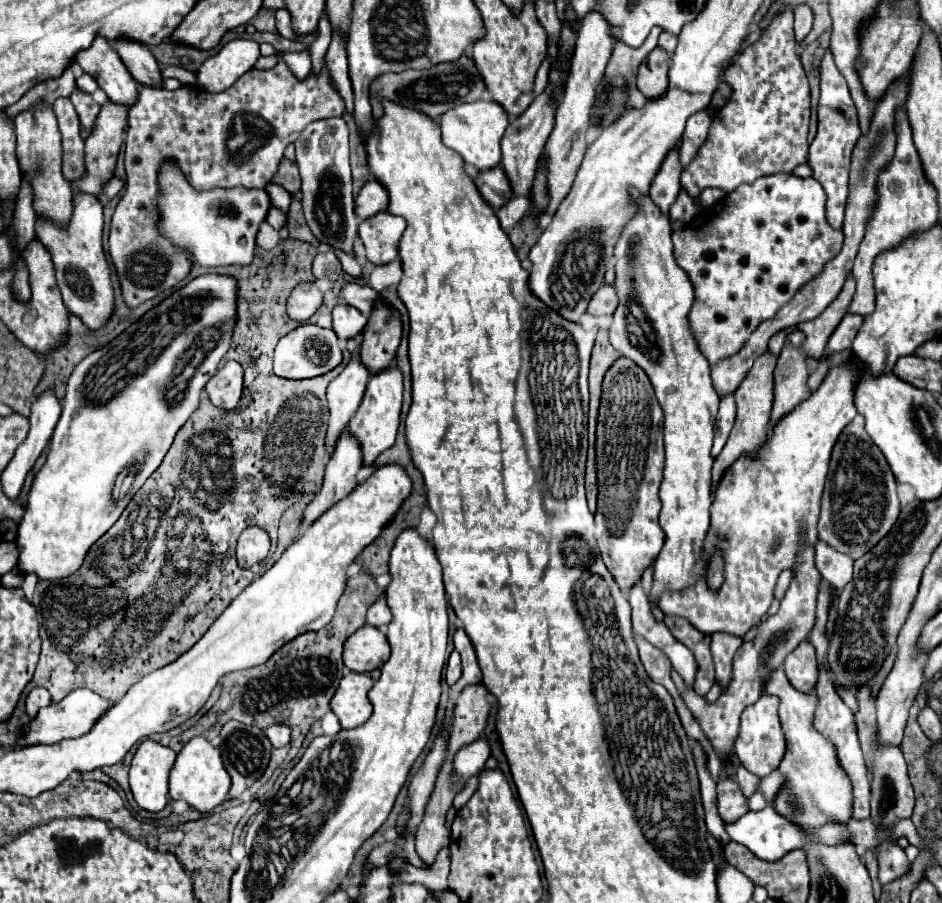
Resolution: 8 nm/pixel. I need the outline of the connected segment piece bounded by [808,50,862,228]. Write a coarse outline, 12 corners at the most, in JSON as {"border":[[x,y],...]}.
{"border":[[828,50],[808,166],[842,228],[850,154],[860,138],[850,90]]}

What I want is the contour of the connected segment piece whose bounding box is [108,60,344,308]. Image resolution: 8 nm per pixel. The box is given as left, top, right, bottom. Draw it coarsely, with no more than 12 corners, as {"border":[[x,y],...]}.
{"border":[[280,60],[212,94],[138,86],[110,256],[130,308],[192,270],[160,234],[158,172],[264,188],[314,120],[326,68]]}

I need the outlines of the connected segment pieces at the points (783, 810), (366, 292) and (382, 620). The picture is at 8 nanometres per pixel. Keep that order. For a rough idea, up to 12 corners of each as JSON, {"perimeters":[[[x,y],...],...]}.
{"perimeters":[[[782,668],[764,692],[780,698],[786,784],[774,808],[818,828],[850,820],[850,780],[812,728],[816,694]],[[360,282],[342,288],[342,296],[366,318],[380,294]],[[384,598],[368,610],[366,624],[386,628],[392,620]]]}

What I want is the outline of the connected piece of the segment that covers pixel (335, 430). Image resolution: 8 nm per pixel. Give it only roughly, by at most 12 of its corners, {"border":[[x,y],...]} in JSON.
{"border":[[352,360],[326,390],[328,456],[364,398],[370,374]]}

